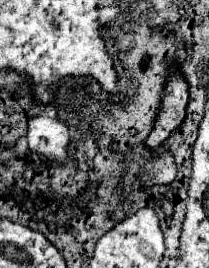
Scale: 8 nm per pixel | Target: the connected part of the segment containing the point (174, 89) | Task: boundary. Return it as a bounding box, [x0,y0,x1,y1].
[146,70,188,150]

